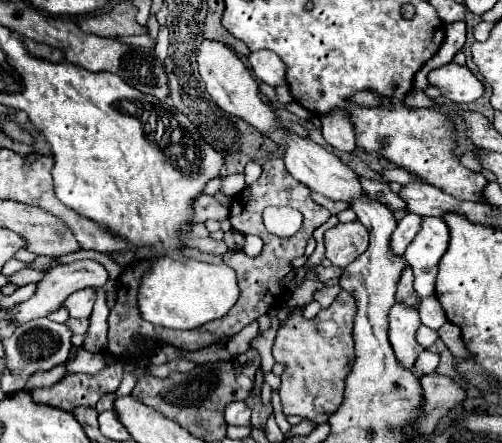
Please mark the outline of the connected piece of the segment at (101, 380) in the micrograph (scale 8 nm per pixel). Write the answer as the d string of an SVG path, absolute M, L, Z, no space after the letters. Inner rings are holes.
M106 368L96 376L90 374L66 374L58 384L50 388L24 390L36 404L74 412L78 406L94 408L102 392L116 390L122 382L122 368Z

